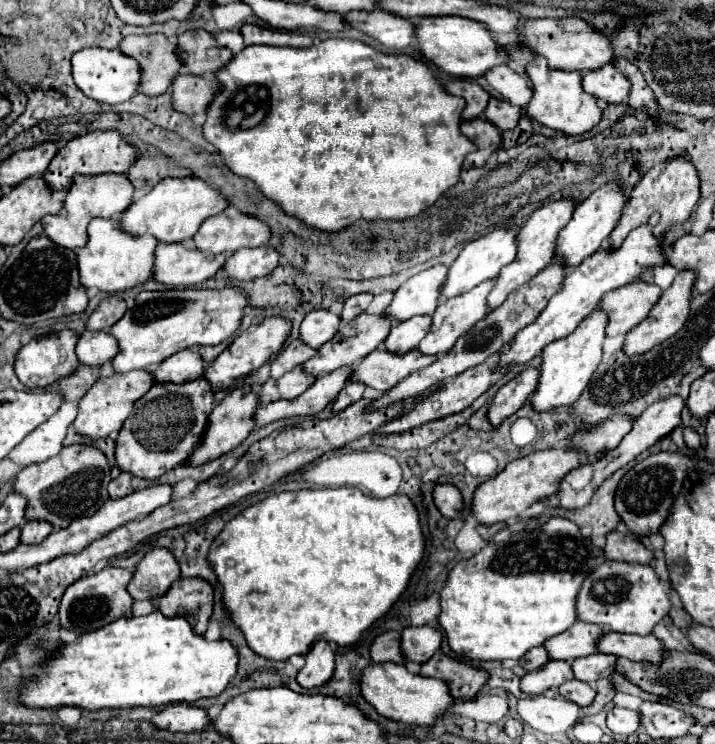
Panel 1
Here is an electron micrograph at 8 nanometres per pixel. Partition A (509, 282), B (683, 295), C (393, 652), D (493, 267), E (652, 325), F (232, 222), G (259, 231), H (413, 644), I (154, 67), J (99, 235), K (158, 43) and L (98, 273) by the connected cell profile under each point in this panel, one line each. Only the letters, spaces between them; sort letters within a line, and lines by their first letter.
A
B E
C
D
F G
H
I K
J L

